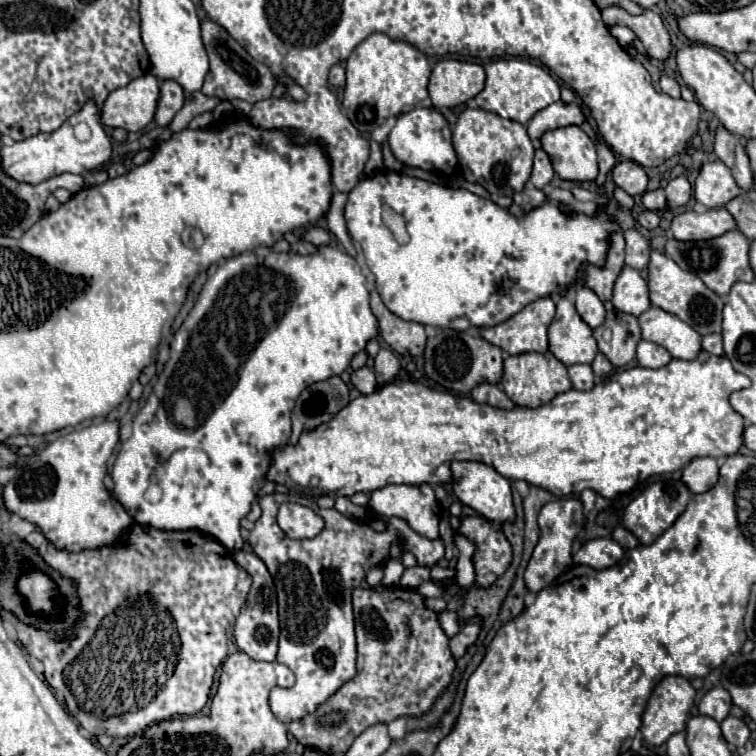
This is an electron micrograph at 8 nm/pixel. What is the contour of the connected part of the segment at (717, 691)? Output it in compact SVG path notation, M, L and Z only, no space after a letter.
M714 687L714 689L710 689L710 691L702 697L702 701L698 703L698 711L700 711L702 715L706 715L706 717L716 719L718 723L722 723L722 721L728 717L730 707L732 707L732 699L730 699L730 695L728 695L728 691L726 691L724 687Z

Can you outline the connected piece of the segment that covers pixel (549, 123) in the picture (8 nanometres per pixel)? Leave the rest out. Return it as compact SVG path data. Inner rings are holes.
M556 101L544 109L540 109L526 125L526 131L530 139L542 137L550 129L566 127L566 125L580 125L584 121L584 115L576 103L564 103Z

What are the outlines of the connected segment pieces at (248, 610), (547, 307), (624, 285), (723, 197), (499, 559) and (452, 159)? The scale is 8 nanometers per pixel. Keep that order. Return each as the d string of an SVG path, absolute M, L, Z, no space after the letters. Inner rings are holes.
M236 551L232 553L232 559L236 559L236 563L240 567L244 567L244 571L248 571L252 575L252 589L248 593L248 599L240 611L240 615L236 617L236 625L234 625L234 639L240 651L244 651L248 657L258 659L258 661L274 661L276 659L276 651L278 651L278 603L276 603L276 589L274 589L274 581L264 565L264 561L260 557L256 557L250 551Z
M540 297L510 319L494 327L480 327L480 335L510 355L526 351L544 353L548 351L546 331L554 319L554 309L552 297Z
M628 265L622 267L616 283L614 283L614 295L612 295L612 305L618 311L630 313L630 315L640 315L650 307L648 299L648 285L640 277L640 273Z
M712 161L700 167L700 173L694 181L694 199L700 205L708 209L724 207L728 201L732 201L740 193L742 189L736 185L732 171L724 163Z
M462 517L458 535L474 543L474 569L476 587L488 589L510 565L512 545L498 525L484 517Z
M416 107L412 111L402 113L396 119L396 125L390 131L390 149L398 161L410 167L420 167L426 171L442 171L446 175L452 175L454 171L458 173L458 157L452 147L452 131L448 127L448 121L442 117L440 111L436 109L426 109L426 107Z

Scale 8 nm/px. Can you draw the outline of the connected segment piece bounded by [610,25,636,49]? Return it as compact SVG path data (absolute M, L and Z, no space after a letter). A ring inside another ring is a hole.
M614 25L614 27L610 27L610 33L618 39L618 43L622 45L622 47L632 47L632 43L634 43L634 39L636 39L636 35L630 31L630 29L626 29L626 27L618 27L618 25Z

